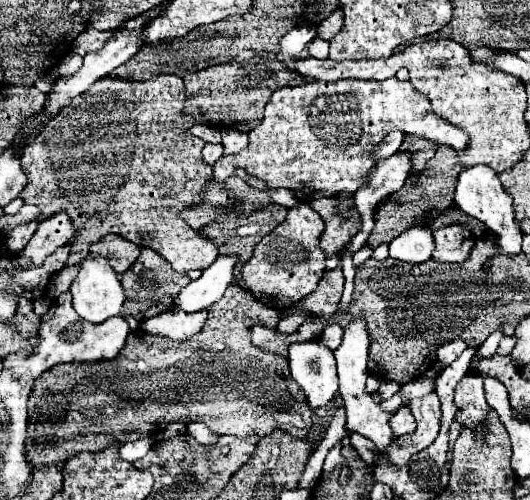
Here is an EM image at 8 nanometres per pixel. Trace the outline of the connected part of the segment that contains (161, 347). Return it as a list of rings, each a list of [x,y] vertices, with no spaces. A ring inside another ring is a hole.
[[[232,283],[224,297],[208,309],[208,319],[202,331],[190,339],[172,341],[146,331],[134,331],[128,335],[124,349],[114,359],[54,365],[38,377],[28,399],[26,451],[30,453],[30,465],[52,465],[82,451],[100,451],[112,445],[114,439],[122,443],[154,435],[168,423],[176,421],[202,421],[212,433],[220,435],[258,433],[262,437],[274,429],[282,429],[298,439],[306,439],[312,429],[312,407],[306,403],[304,389],[290,377],[288,361],[284,357],[260,351],[250,341],[250,327],[254,323],[276,327],[278,321],[280,317],[272,307]]]

